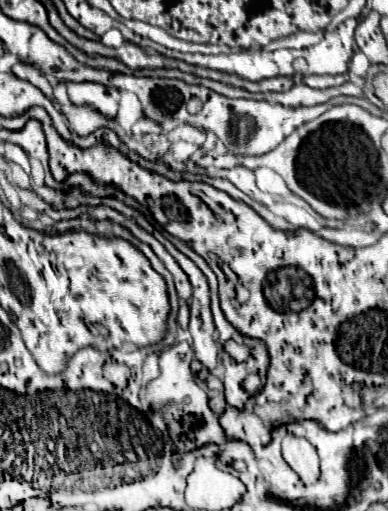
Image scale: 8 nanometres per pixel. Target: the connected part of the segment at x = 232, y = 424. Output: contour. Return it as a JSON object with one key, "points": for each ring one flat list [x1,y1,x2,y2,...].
{"points":[[250,398,244,410,236,410,228,406,226,412,220,416,220,424,230,438,244,440,250,446,264,446,270,442,272,426,264,424,264,420,256,414,254,404,260,402,256,402,256,398]]}

